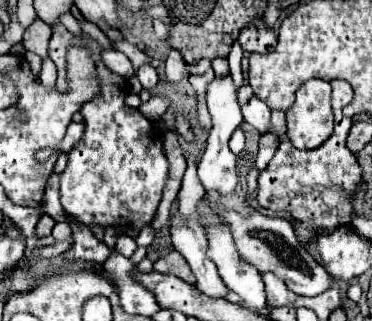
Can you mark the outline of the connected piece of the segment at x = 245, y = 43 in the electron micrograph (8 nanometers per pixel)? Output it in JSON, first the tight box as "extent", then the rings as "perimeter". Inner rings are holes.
{"extent":[238,18,276,54],"perimeter":[[[260,18],[260,26],[256,28],[244,28],[238,36],[238,44],[242,46],[242,50],[246,52],[260,52],[260,54],[268,54],[276,48],[276,34],[272,30],[262,28],[264,20]]]}

